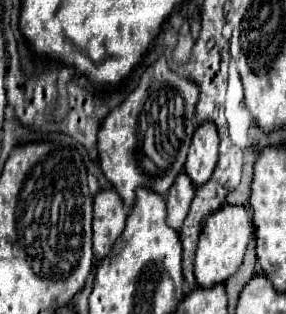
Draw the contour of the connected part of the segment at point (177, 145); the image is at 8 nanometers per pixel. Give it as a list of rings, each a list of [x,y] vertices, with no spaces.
[[[161,54],[155,64],[145,68],[137,88],[103,118],[97,136],[99,164],[127,208],[133,206],[135,188],[143,186],[167,194],[183,170],[191,136],[199,126],[195,120],[197,100],[199,88],[195,80],[173,72],[165,54]]]

